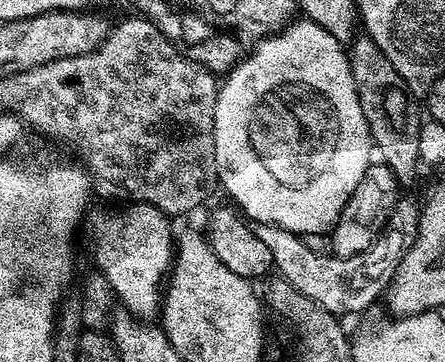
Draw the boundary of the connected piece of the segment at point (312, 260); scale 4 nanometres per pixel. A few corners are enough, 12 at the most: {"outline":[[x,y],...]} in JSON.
{"outline":[[397,199],[353,257],[308,248],[273,224],[252,229],[279,279],[333,316],[387,293],[418,238],[420,209]]}

